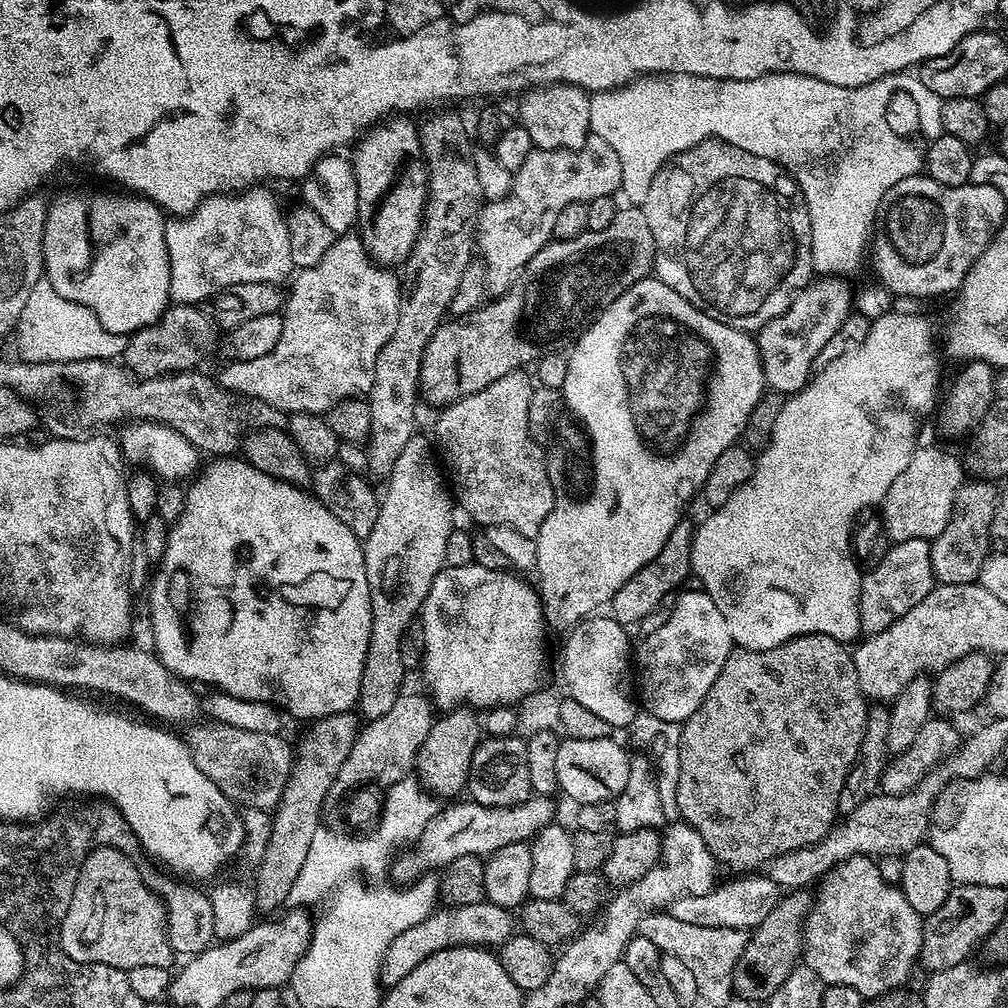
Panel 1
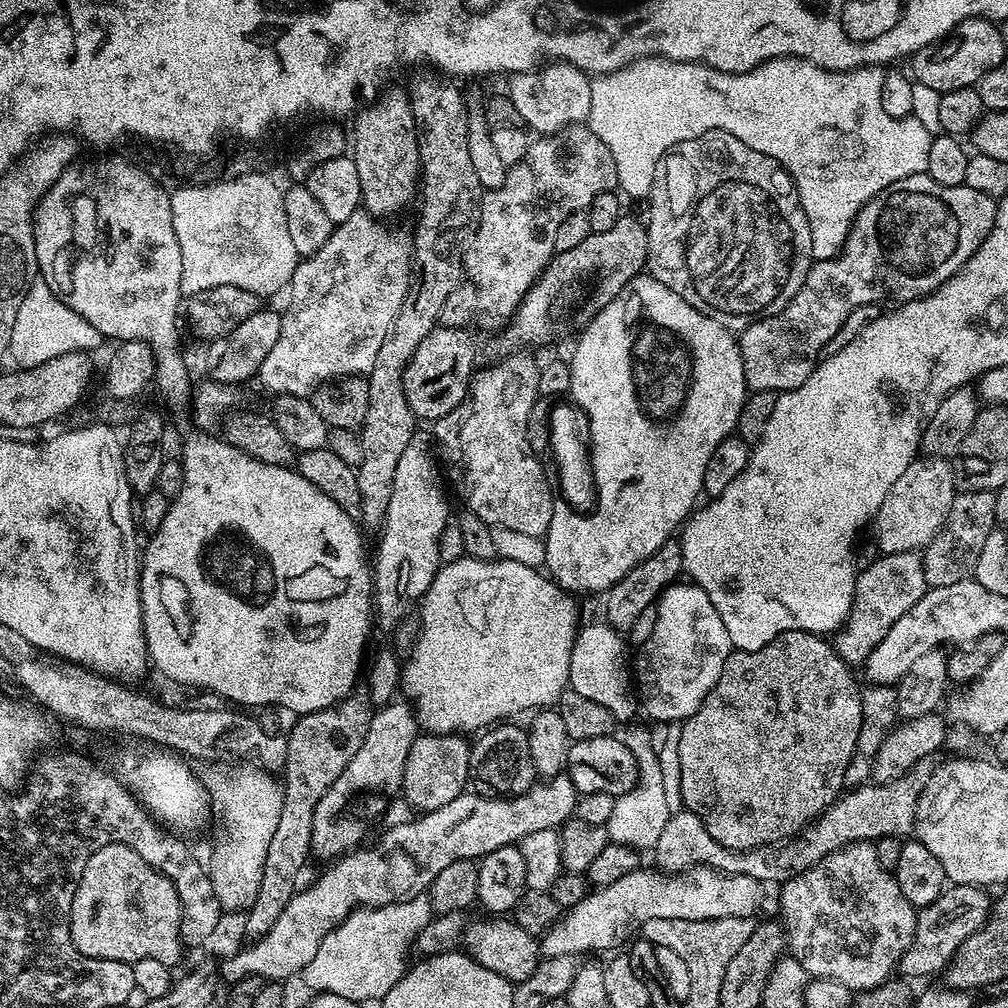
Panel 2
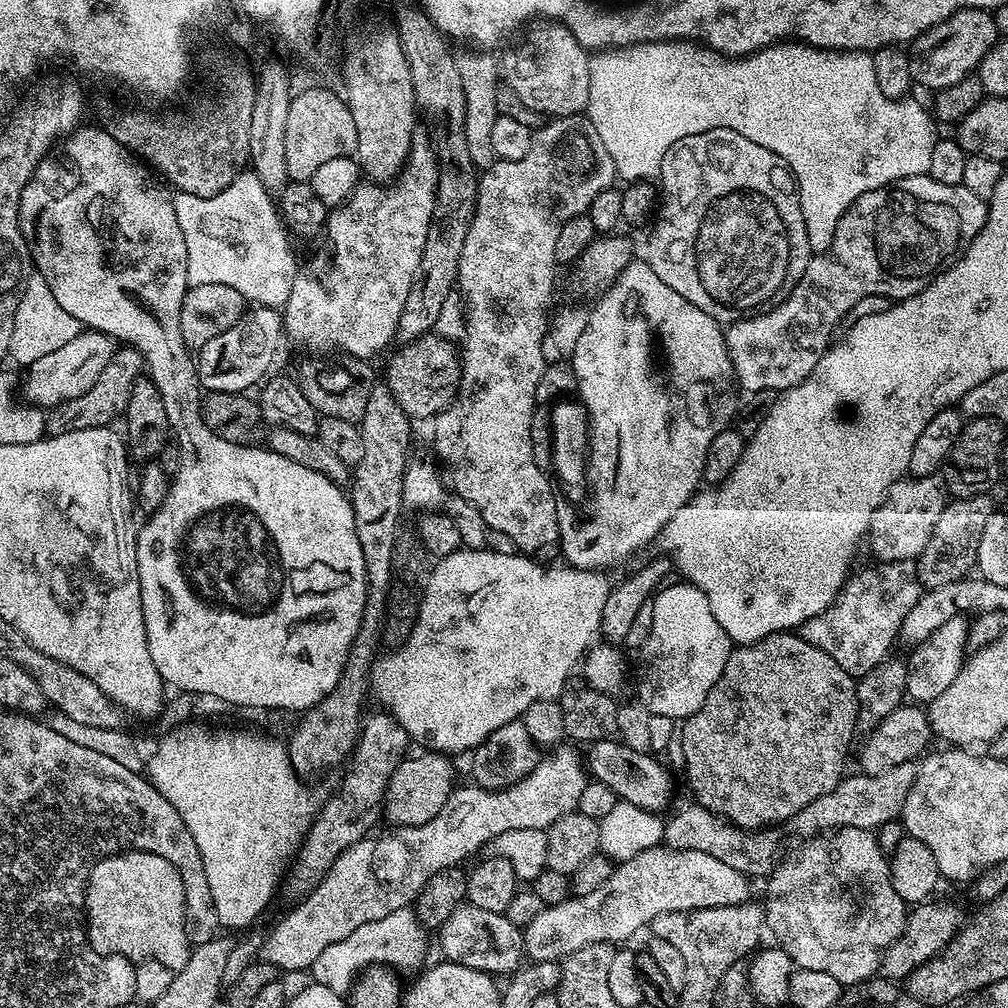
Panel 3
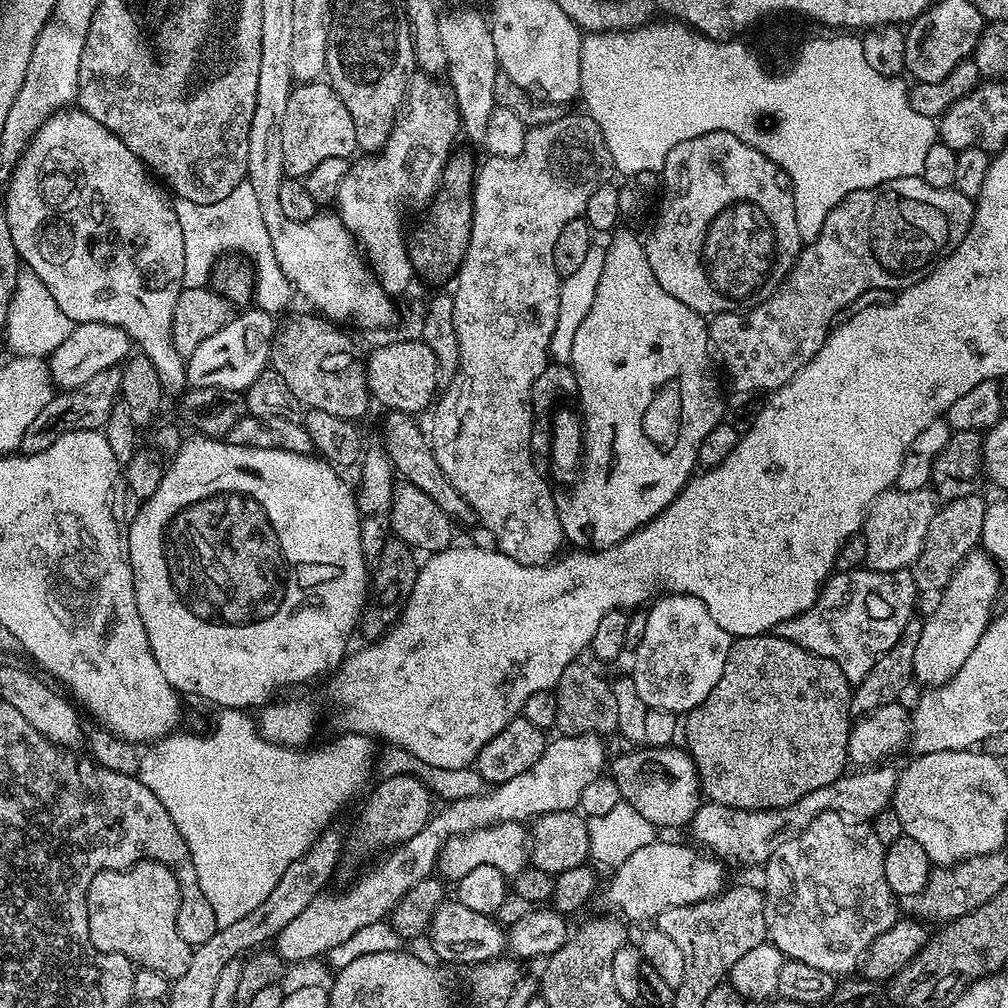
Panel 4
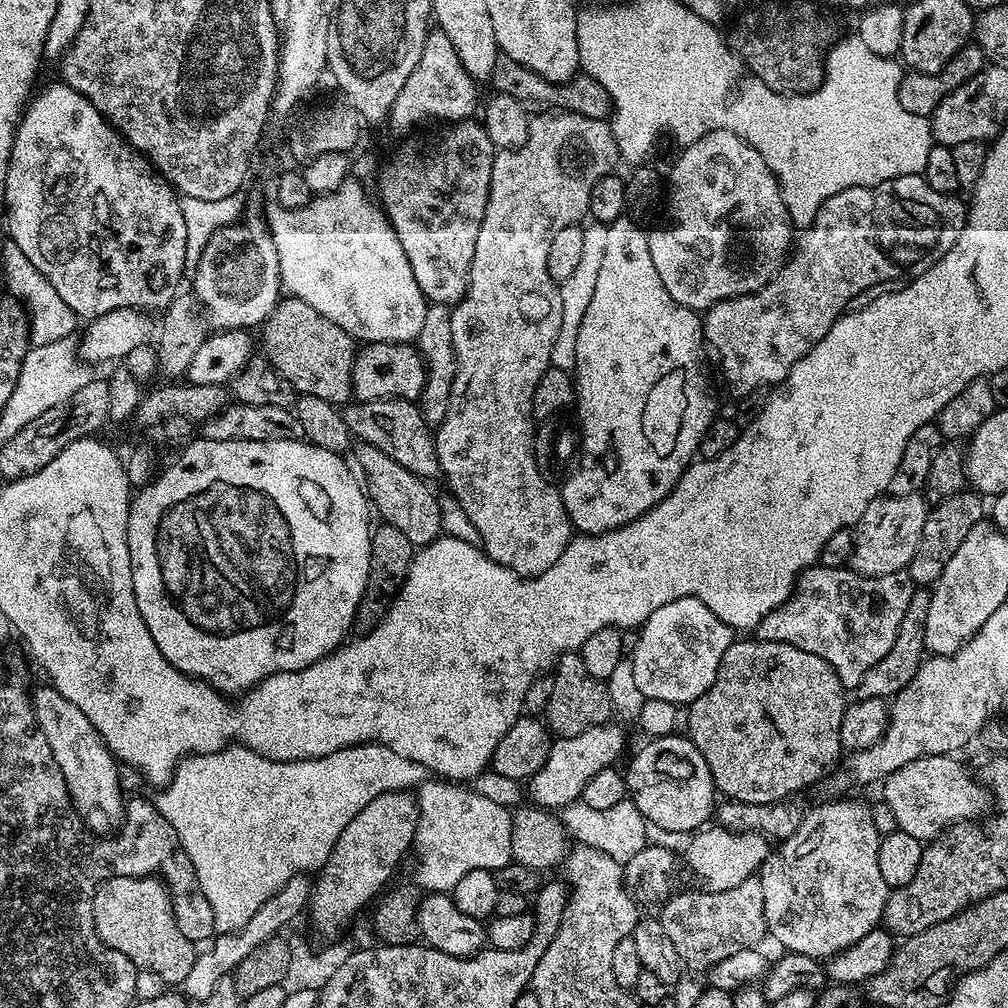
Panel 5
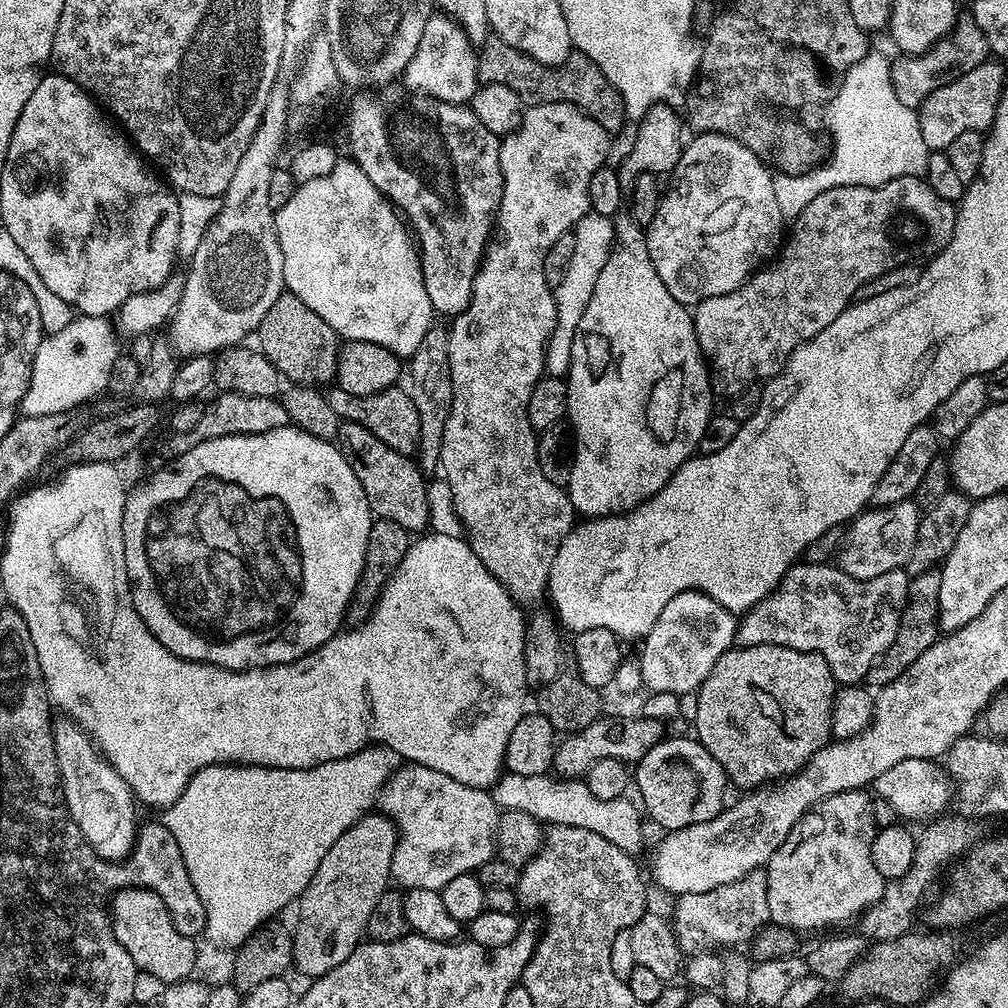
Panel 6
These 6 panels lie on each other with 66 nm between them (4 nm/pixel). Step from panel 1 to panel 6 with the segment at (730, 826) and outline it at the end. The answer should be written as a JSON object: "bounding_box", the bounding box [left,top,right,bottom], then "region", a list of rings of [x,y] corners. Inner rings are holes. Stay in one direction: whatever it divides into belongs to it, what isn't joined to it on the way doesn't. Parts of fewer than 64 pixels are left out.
{"bounding_box":[695,644,837,790],"region":[[[769,644],[746,646],[745,648],[733,646],[722,654],[722,658],[718,658],[718,662],[714,662],[714,670],[710,670],[710,674],[706,674],[702,686],[695,693],[695,739],[699,740],[702,746],[706,746],[706,750],[710,750],[710,754],[714,754],[714,758],[718,758],[718,762],[729,781],[735,787],[737,784],[738,787],[744,788],[740,790],[755,790],[771,785],[773,782],[783,781],[785,778],[793,776],[795,772],[799,772],[800,769],[805,768],[814,758],[814,754],[818,754],[818,750],[825,748],[832,740],[832,697],[836,695],[837,687],[836,679],[832,677],[832,671],[826,662],[826,658],[822,658],[817,652],[803,652],[786,646],[770,646]]]}

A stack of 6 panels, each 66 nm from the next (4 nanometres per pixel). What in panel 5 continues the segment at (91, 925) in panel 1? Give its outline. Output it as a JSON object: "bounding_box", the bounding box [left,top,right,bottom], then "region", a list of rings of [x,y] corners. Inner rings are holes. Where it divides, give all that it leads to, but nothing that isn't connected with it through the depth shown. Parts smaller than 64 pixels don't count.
{"bounding_box":[92,875,198,985],"region":[[[155,875],[151,876],[112,876],[100,883],[100,889],[94,894],[92,917],[96,932],[106,946],[118,950],[118,954],[126,954],[130,962],[138,970],[151,970],[158,974],[165,985],[183,985],[186,974],[194,966],[198,948],[193,941],[186,938],[180,929],[180,921],[176,919],[176,911],[172,908],[172,899],[168,893],[168,885]]]}

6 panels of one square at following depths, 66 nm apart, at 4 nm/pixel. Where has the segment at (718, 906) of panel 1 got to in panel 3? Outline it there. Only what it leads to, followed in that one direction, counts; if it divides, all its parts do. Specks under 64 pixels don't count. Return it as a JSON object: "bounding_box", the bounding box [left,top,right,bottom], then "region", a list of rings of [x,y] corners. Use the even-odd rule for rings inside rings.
{"bounding_box":[524,846,749,962],"region":[[[657,846],[650,850],[642,850],[642,854],[634,854],[634,858],[619,861],[613,867],[610,878],[594,890],[594,894],[572,894],[560,904],[549,904],[534,918],[534,922],[526,925],[524,934],[524,955],[532,962],[562,962],[570,954],[591,944],[606,944],[613,946],[628,939],[639,928],[647,926],[651,920],[659,921],[665,912],[693,912],[699,908],[713,908],[714,906],[734,906],[745,903],[749,899],[749,877],[743,872],[734,870],[734,866],[726,866],[714,854],[702,850],[672,851],[667,846]]]}

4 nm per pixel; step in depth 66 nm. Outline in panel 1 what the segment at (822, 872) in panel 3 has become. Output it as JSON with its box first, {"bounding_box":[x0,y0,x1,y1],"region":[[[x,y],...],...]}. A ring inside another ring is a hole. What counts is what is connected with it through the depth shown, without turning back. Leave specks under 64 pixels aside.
{"bounding_box":[802,856,925,998],"region":[[[851,856],[835,864],[818,881],[812,908],[804,919],[802,960],[825,985],[850,986],[865,998],[880,996],[883,992],[903,988],[909,983],[908,975],[912,967],[917,967],[920,959],[924,922],[925,917],[920,916],[918,910],[910,906],[910,902],[906,902],[906,894],[902,894],[897,885],[888,884],[882,874],[878,874],[873,857]]]}

